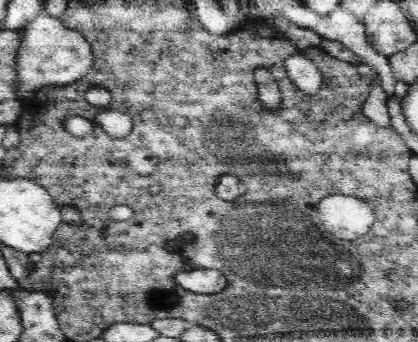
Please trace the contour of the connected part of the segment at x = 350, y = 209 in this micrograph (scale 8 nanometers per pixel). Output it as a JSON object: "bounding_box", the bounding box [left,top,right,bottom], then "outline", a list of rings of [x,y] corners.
{"bounding_box":[319,195,373,239],"outline":[[[329,195],[319,203],[319,217],[325,223],[323,229],[335,233],[339,239],[357,239],[372,230],[373,212],[370,206],[357,197]]]}

